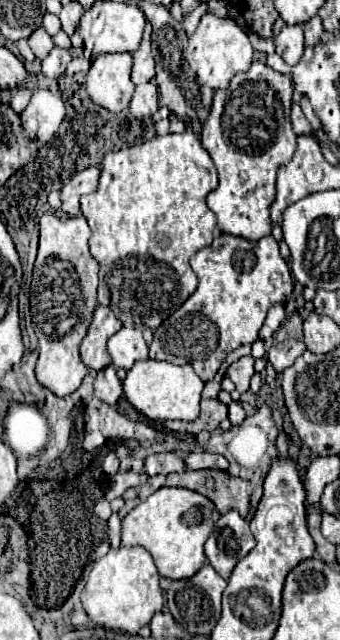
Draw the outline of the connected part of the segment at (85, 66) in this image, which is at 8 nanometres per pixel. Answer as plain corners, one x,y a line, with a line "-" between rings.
74,58
67,66
66,75
72,76
77,72
83,71
88,72
91,67
91,61
87,61
86,59
82,58

